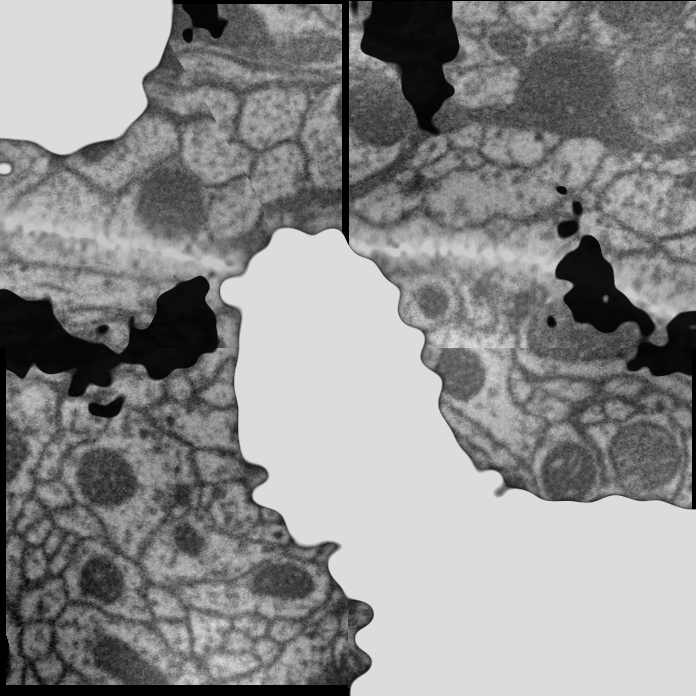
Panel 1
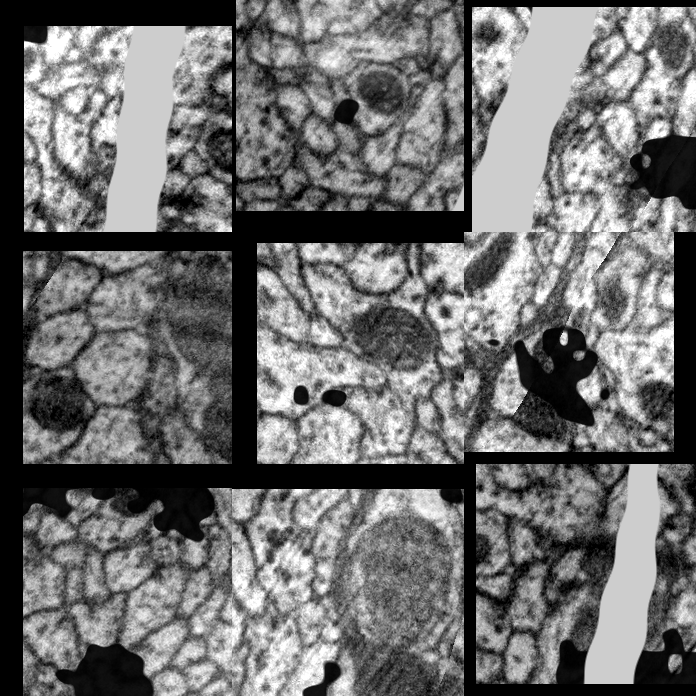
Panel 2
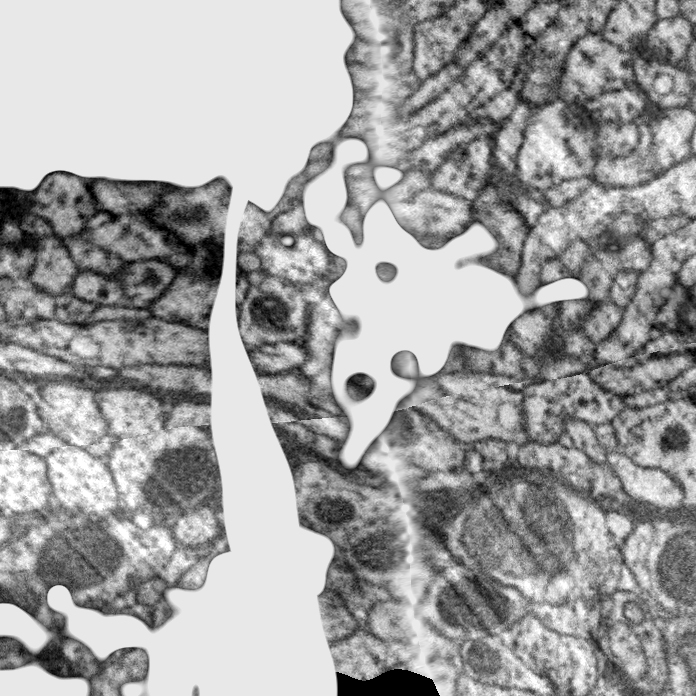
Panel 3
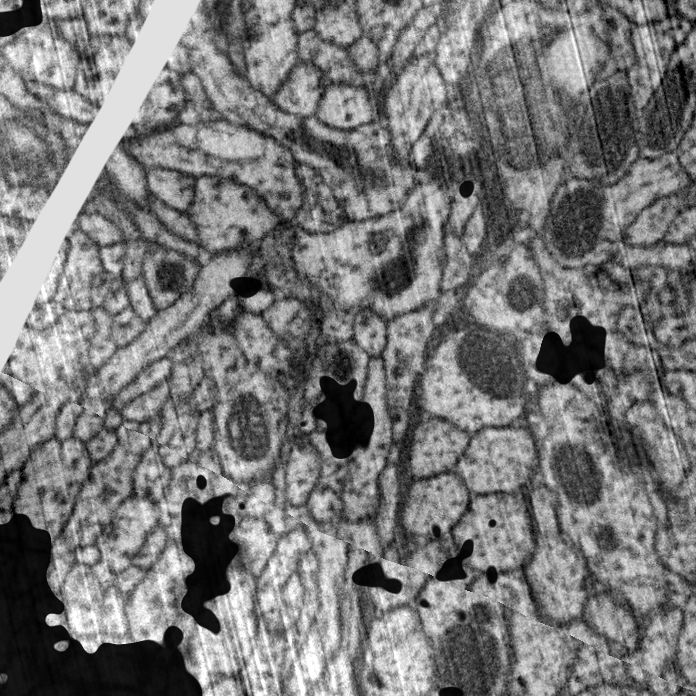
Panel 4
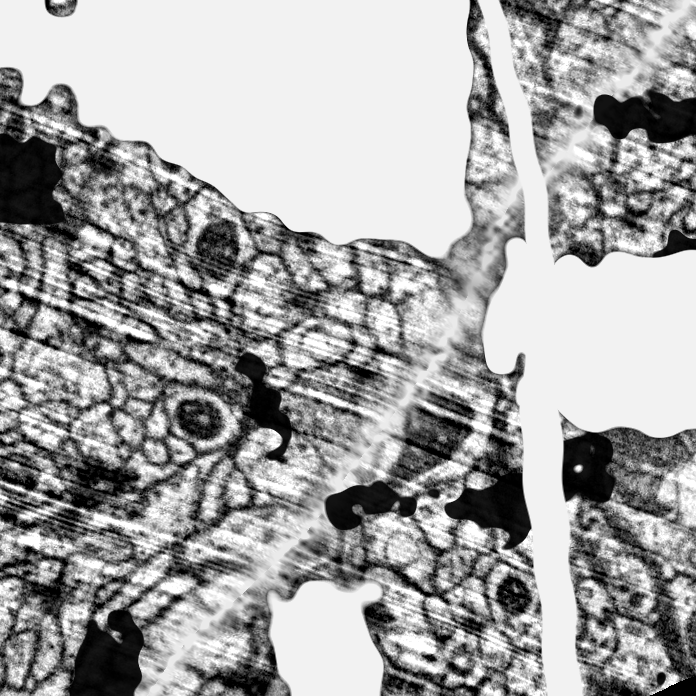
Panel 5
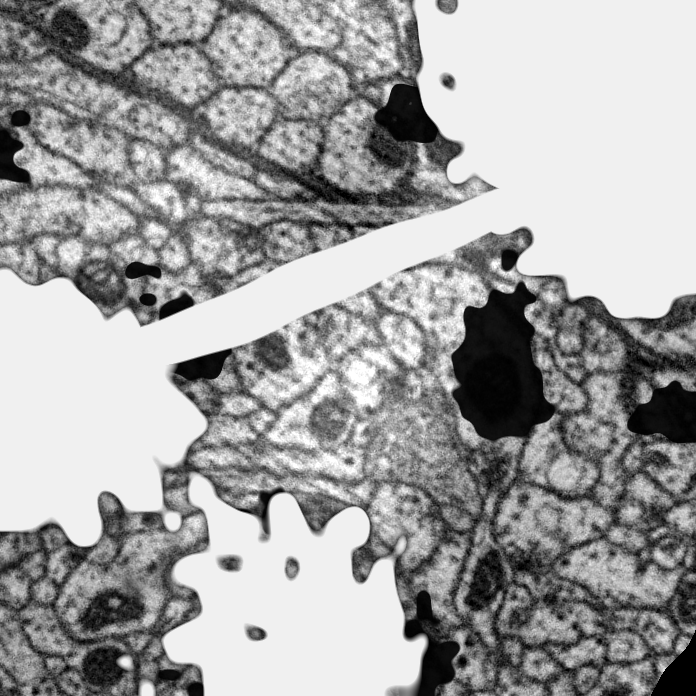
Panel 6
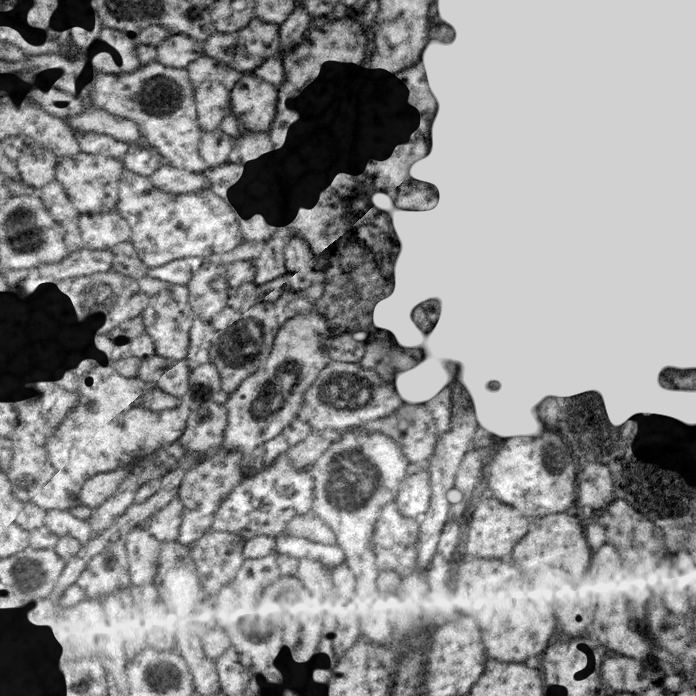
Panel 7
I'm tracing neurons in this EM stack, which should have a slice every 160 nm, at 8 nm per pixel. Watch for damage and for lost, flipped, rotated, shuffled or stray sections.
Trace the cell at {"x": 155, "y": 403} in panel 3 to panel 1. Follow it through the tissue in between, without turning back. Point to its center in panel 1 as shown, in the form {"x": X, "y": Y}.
{"x": 279, "y": 174}

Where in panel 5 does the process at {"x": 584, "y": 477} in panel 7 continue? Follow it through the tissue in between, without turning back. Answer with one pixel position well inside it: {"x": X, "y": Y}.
{"x": 576, "y": 197}

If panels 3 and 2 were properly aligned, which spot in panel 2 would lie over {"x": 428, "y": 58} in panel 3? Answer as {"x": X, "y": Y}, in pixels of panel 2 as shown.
{"x": 383, "y": 440}

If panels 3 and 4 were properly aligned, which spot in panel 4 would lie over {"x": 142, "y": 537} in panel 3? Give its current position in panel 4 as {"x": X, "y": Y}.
{"x": 558, "y": 409}

